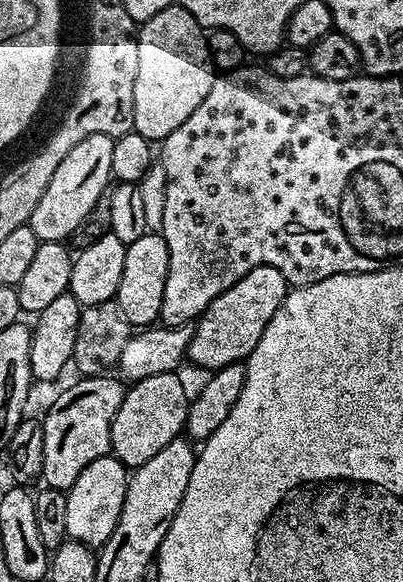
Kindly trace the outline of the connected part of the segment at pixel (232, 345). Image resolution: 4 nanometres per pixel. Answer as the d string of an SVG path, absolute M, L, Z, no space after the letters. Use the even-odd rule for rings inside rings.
M256 267L250 273L246 273L246 277L242 277L237 283L230 285L230 289L226 289L221 295L214 297L214 301L210 301L208 308L200 314L199 319L195 320L187 358L193 359L198 366L205 367L205 372L208 373L231 363L247 360L248 354L258 345L258 337L262 337L270 317L274 317L274 313L282 305L284 296L288 294L289 290L290 285L284 280L282 273L278 273L278 269L273 267Z

